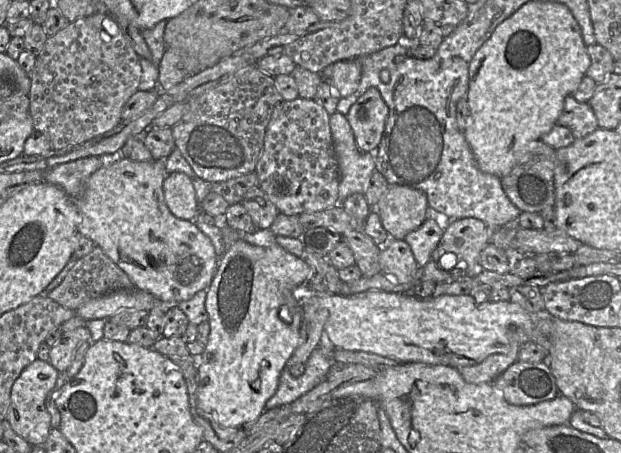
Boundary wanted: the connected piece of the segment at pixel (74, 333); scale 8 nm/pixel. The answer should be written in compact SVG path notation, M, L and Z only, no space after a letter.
M87 327L64 332L51 347L48 362L59 372L65 371L72 362L76 348L85 341L91 341L91 333Z

